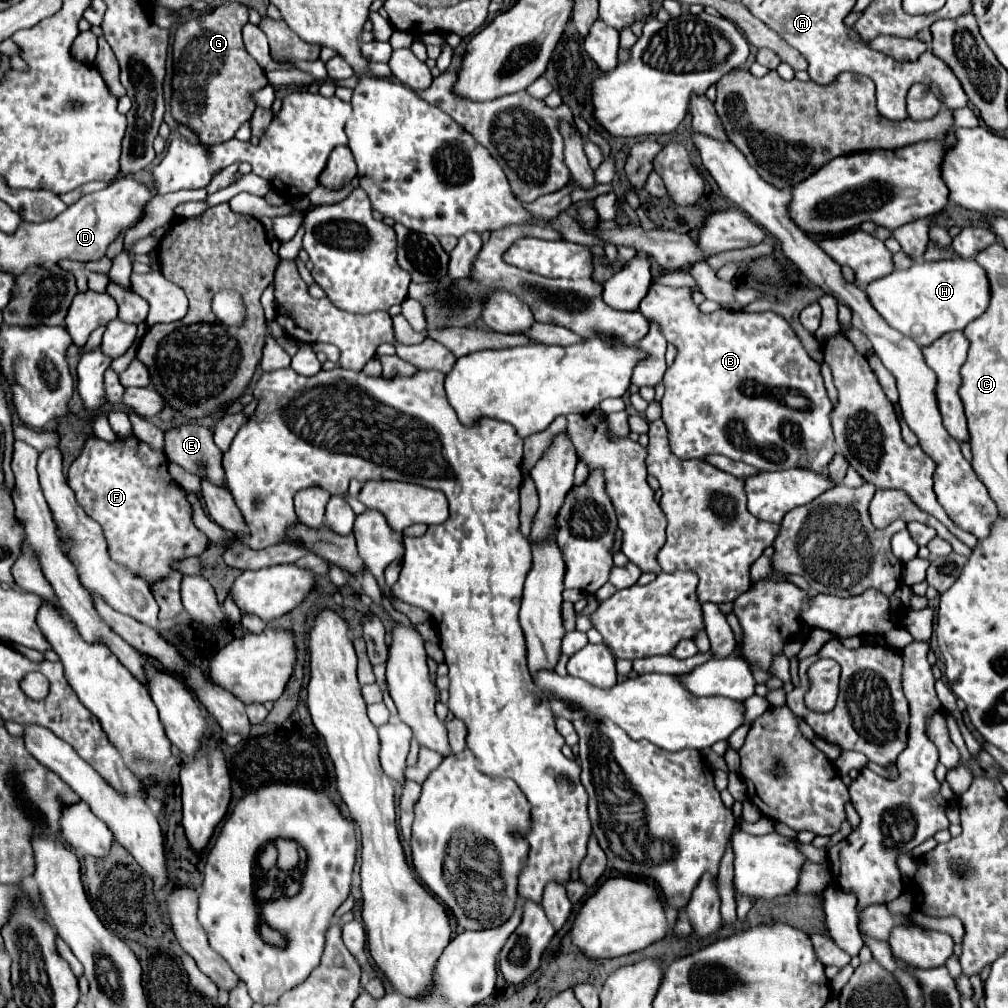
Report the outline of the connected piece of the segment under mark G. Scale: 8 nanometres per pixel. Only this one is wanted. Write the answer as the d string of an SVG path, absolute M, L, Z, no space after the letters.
M226 3L208 15L180 23L174 35L172 117L194 129L200 141L208 145L234 137L256 109L250 105L246 93L268 83L264 69L244 49L244 23L248 23L248 7L242 3Z

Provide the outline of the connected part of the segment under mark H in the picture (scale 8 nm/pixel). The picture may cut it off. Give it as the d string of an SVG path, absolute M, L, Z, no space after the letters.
M942 259L942 261L918 261L914 263L910 269L904 271L894 271L882 279L872 281L866 287L866 295L872 303L872 307L884 317L884 321L888 325L892 325L896 331L908 335L910 339L914 339L920 347L928 347L932 341L936 341L940 335L948 333L948 331L958 331L964 329L970 321L974 321L976 317L980 317L990 301L990 287L988 287L988 277L984 273L984 269L980 269L980 265L974 259Z

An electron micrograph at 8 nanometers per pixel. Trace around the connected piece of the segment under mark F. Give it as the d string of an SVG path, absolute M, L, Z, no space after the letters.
M90 435L80 455L70 465L68 485L74 491L76 501L84 509L84 513L100 523L108 541L110 559L118 565L124 565L134 575L144 577L150 585L168 577L174 571L172 565L176 561L202 555L210 543L208 537L194 525L192 505L186 499L186 491L168 473L168 459L164 451L152 449L146 441L140 441L138 437L118 437L116 441L108 443Z

